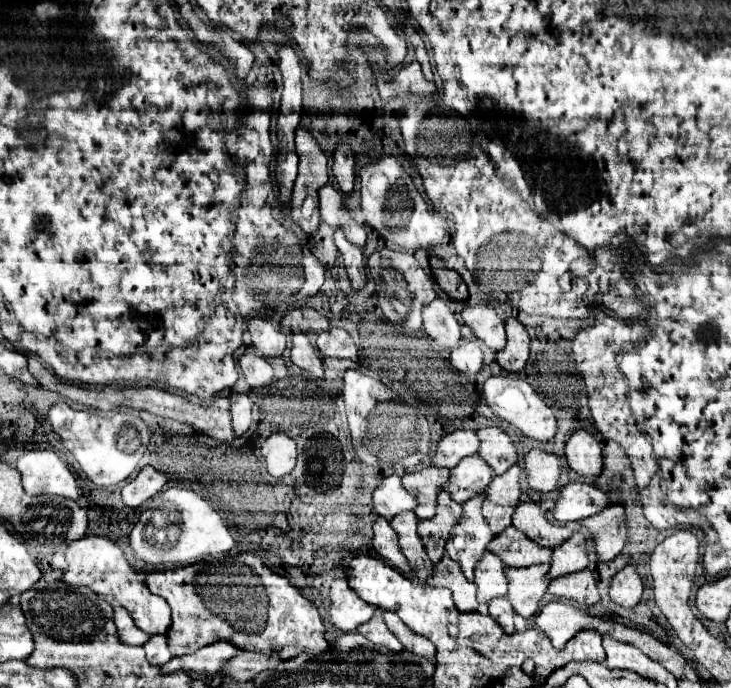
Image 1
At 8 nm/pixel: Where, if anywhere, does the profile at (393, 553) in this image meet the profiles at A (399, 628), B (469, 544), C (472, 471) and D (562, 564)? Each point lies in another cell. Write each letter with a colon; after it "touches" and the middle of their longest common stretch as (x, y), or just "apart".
A: apart
B: apart
C: apart
D: apart

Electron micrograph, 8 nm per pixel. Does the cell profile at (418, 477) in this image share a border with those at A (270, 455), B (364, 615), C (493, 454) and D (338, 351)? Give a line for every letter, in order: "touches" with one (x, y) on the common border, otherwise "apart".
A: apart
B: apart
C: apart
D: apart

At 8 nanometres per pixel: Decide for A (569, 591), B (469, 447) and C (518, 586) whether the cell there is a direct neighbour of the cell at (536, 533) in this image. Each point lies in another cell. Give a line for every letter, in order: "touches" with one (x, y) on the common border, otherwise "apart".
A: apart
B: apart
C: apart

